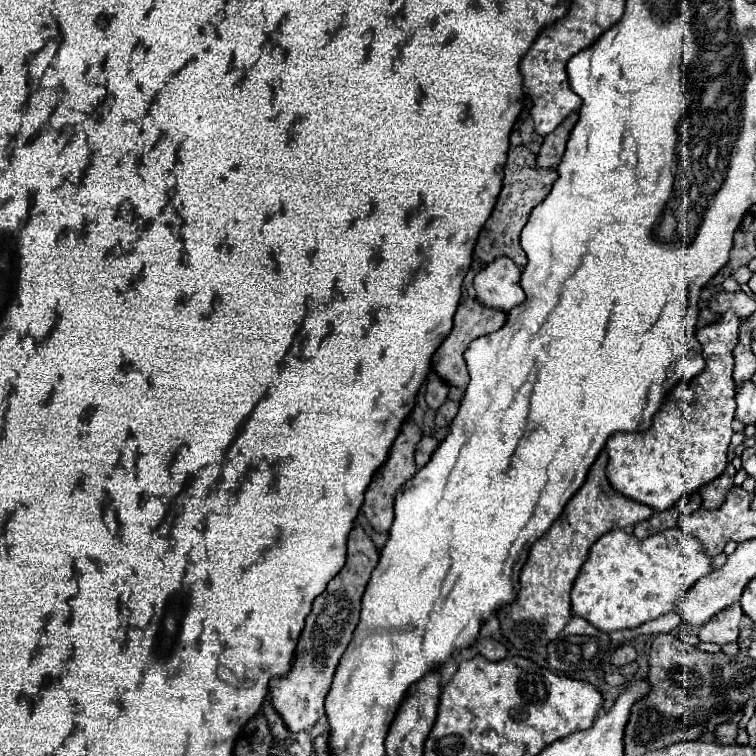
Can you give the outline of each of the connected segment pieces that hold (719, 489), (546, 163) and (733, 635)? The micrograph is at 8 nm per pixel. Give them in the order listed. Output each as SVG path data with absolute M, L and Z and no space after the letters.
M728 474L718 476L716 480L712 480L710 484L706 484L704 488L700 488L700 496L702 496L702 508L714 510L720 508L726 500L728 490L734 486L734 480Z
M572 112L554 132L550 132L544 142L542 142L542 148L536 156L536 164L540 168L556 168L560 164L560 158L564 154L564 148L566 148L566 140L568 140L568 134L570 130L574 128L578 120L578 114Z
M736 602L728 608L724 608L724 612L718 612L716 616L712 616L712 620L708 620L700 628L698 638L702 642L714 642L714 644L720 644L720 646L728 644L728 642L736 642L740 618L742 618L742 608Z

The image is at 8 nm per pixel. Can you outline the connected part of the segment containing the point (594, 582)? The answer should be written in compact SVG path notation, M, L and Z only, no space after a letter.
M679 527L670 528L652 538L638 540L634 534L624 530L606 532L590 548L590 556L584 562L572 588L572 612L584 616L590 624L604 632L622 628L636 628L648 620L654 620L676 608L676 600L702 576L712 572L712 558L704 552L702 542L696 536L685 534Z

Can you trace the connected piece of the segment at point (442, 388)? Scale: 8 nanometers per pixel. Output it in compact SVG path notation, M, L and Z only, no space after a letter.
M430 374L426 382L426 404L432 410L438 410L446 402L446 398L448 398L448 384L436 374Z

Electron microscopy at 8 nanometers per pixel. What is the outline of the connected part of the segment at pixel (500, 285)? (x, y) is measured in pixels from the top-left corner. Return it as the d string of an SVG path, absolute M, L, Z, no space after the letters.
M500 256L484 270L480 270L474 278L476 300L484 302L484 306L500 308L504 312L512 310L520 302L524 302L524 290L520 288L520 270L514 260Z

